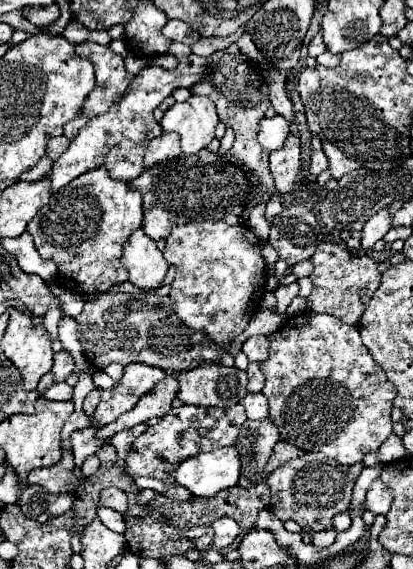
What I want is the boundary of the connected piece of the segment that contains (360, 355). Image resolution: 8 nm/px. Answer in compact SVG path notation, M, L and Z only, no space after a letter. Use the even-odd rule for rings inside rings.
M307 311L291 317L285 327L269 335L269 341L269 359L261 363L261 371L267 379L263 395L269 399L269 417L277 425L281 441L291 443L305 453L319 451L341 465L355 465L363 461L369 451L381 447L393 431L391 407L397 393L387 381L383 369L373 361L369 349L361 343L355 325L347 325L333 315Z

